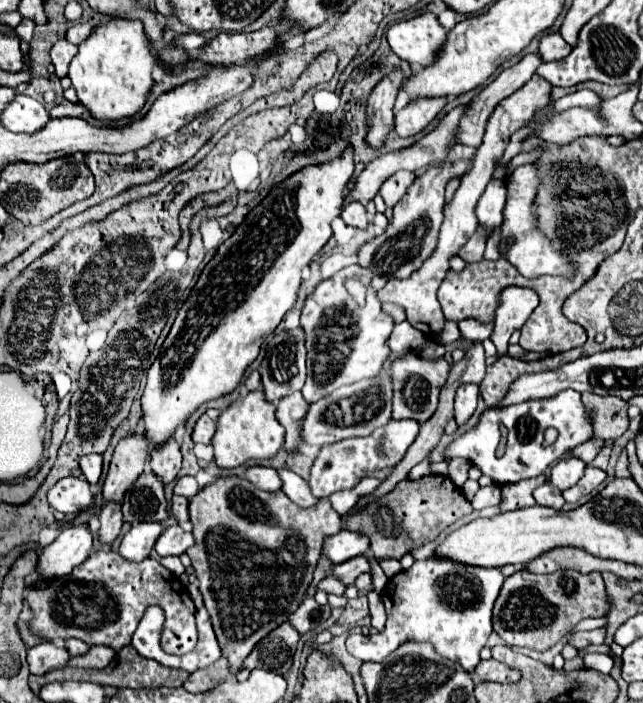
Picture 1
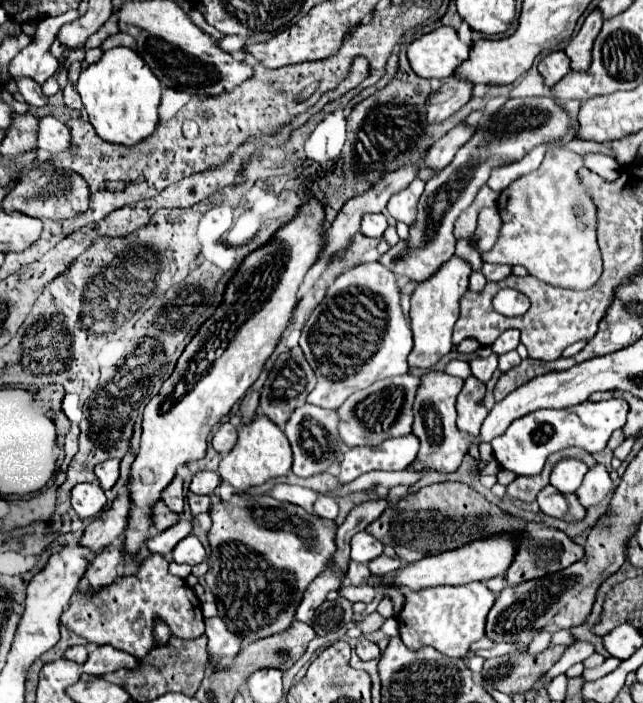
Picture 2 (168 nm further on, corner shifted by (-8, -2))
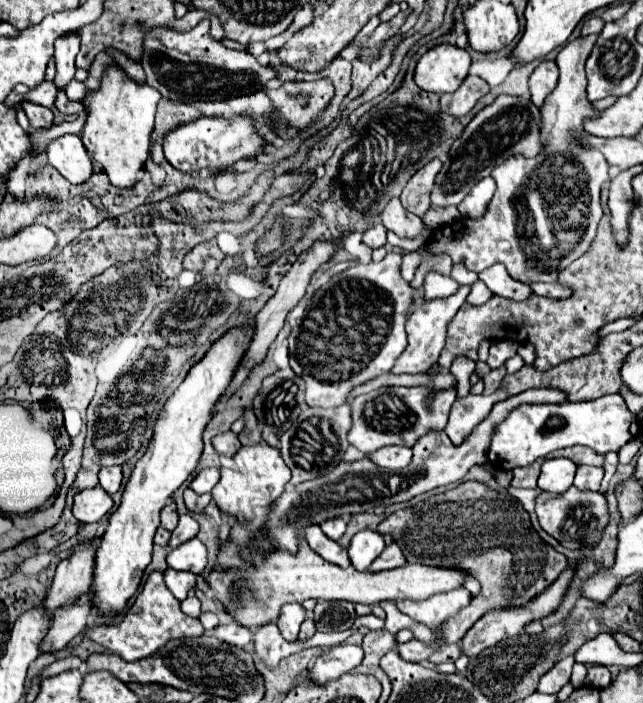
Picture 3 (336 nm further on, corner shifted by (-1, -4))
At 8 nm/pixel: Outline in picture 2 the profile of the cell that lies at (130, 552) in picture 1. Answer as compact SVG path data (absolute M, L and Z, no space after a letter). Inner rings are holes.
M179 520L175 526L171 526L171 528L159 532L159 534L151 536L151 538L145 542L145 546L149 548L151 554L163 554L163 556L165 556L165 554L169 554L169 552L175 548L175 544L177 544L179 540L183 540L183 538L189 536L189 534L191 534L191 522Z

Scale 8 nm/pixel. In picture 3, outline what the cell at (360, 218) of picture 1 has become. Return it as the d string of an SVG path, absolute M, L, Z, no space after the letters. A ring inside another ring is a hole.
M382 224L370 228L370 230L364 234L364 244L370 246L370 248L386 246L386 228L384 228Z

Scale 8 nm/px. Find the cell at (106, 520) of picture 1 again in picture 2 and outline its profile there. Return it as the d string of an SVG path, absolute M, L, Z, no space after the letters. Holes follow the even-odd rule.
M107 546L101 552L95 554L95 558L91 560L87 572L85 572L85 580L93 586L99 588L103 584L109 584L111 580L117 578L117 566L123 558L123 552L119 546Z

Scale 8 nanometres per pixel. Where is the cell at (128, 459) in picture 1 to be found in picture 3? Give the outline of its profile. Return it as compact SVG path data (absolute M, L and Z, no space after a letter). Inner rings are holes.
M94 540L86 542L82 550L74 550L74 554L62 560L56 568L52 586L46 594L44 608L48 618L54 618L54 612L66 604L74 604L80 596L88 594L92 584L94 570Z

